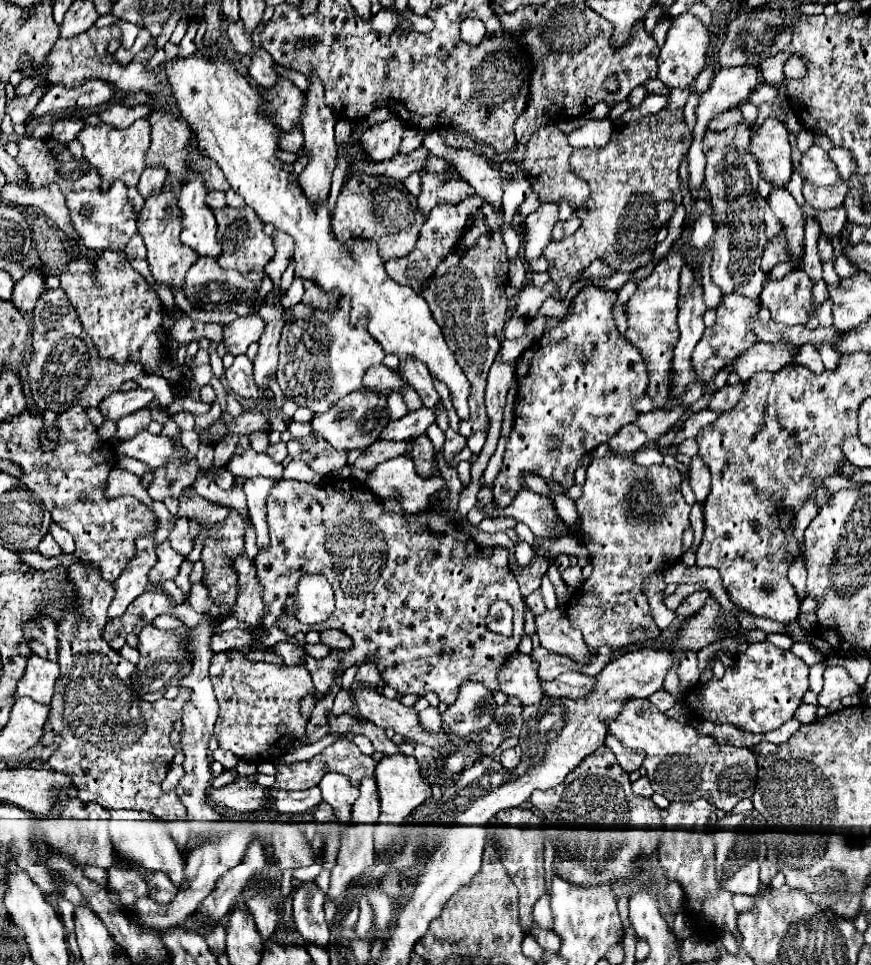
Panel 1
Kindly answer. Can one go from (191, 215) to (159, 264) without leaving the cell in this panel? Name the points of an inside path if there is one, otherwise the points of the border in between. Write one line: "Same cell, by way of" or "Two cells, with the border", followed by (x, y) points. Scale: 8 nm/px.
Two cells, with the border (176, 192), (182, 221), (182, 233), (179, 235), (179, 239), (182, 241), (182, 244), (190, 247), (191, 251), (194, 251), (195, 255), (199, 257)

